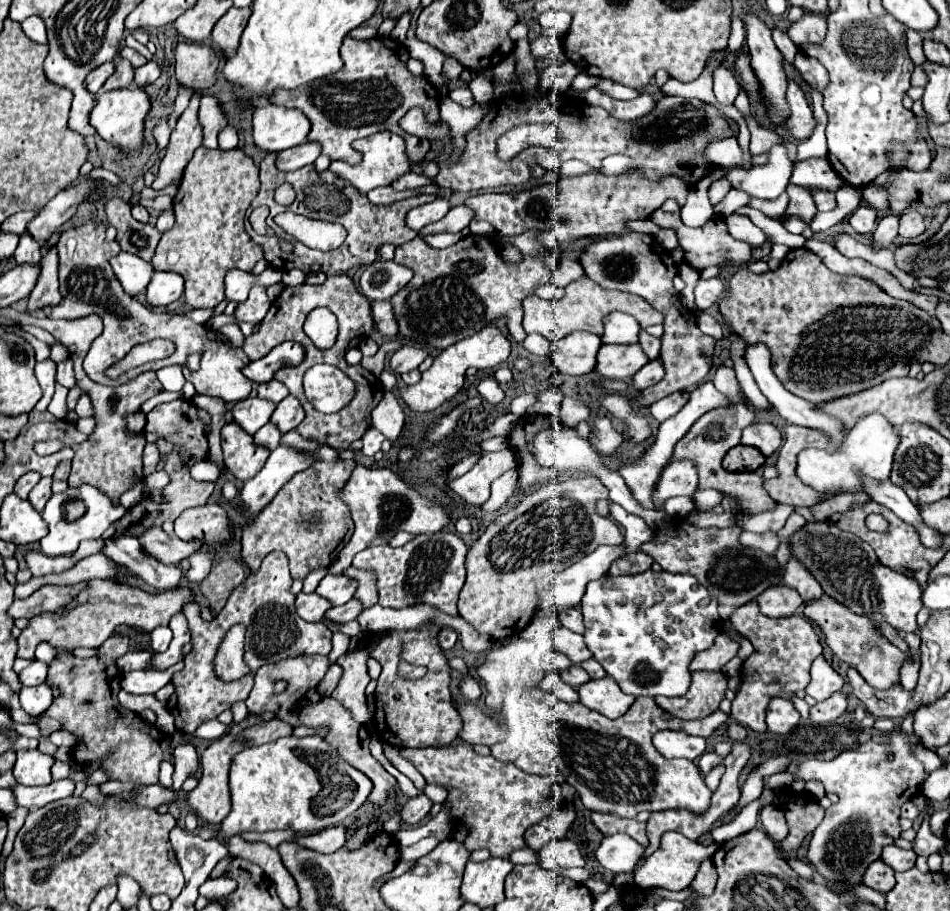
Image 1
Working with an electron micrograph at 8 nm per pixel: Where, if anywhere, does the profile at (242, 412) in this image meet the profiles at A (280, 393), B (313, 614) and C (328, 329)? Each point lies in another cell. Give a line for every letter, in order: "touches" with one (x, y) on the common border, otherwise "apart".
A: touches (267, 399)
B: apart
C: apart

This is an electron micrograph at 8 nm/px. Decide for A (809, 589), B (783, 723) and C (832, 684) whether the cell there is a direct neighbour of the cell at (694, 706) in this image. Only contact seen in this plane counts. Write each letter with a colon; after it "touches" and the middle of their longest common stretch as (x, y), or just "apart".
A: apart
B: apart
C: apart

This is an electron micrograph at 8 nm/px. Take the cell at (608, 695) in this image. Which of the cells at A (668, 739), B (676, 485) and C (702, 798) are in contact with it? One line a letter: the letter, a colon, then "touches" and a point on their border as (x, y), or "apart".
A: apart
B: apart
C: touches (604, 714)

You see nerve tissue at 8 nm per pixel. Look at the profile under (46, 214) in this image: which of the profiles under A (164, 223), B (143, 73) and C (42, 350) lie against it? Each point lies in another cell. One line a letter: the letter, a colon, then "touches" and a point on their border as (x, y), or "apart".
A: apart
B: apart
C: apart

